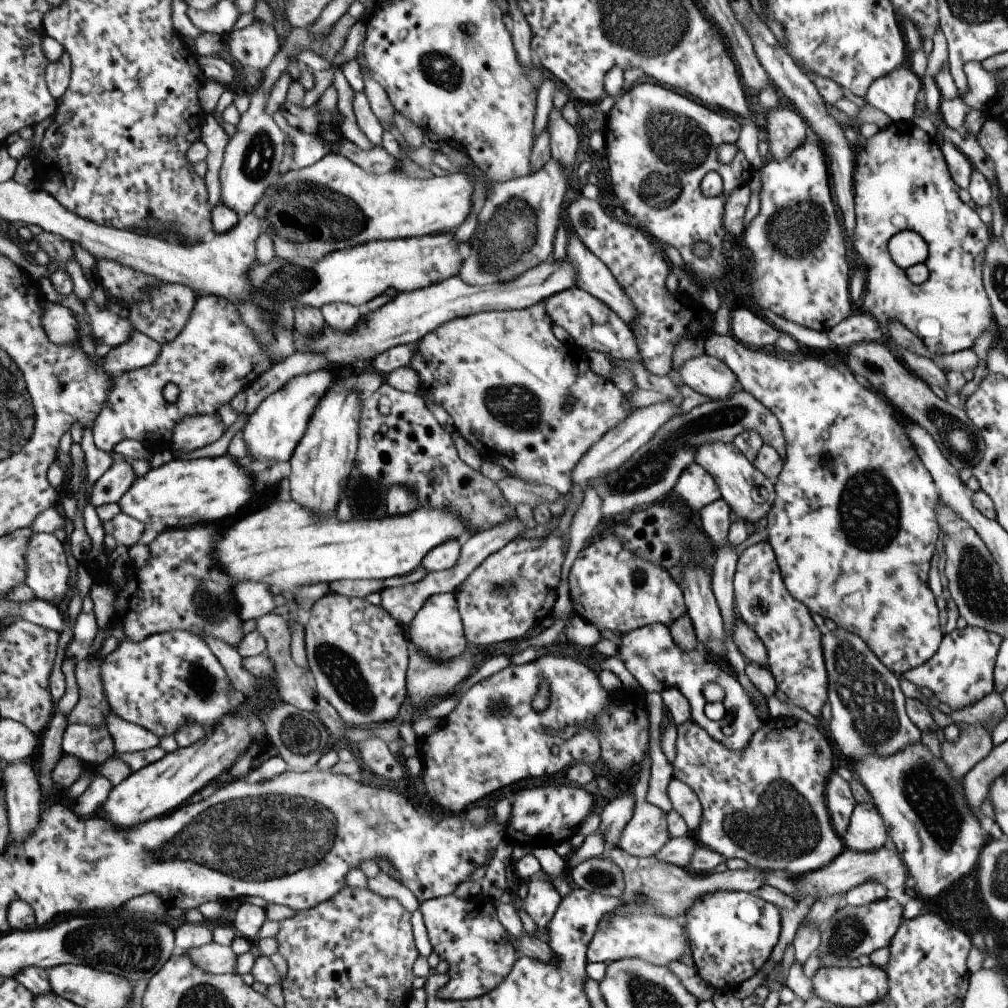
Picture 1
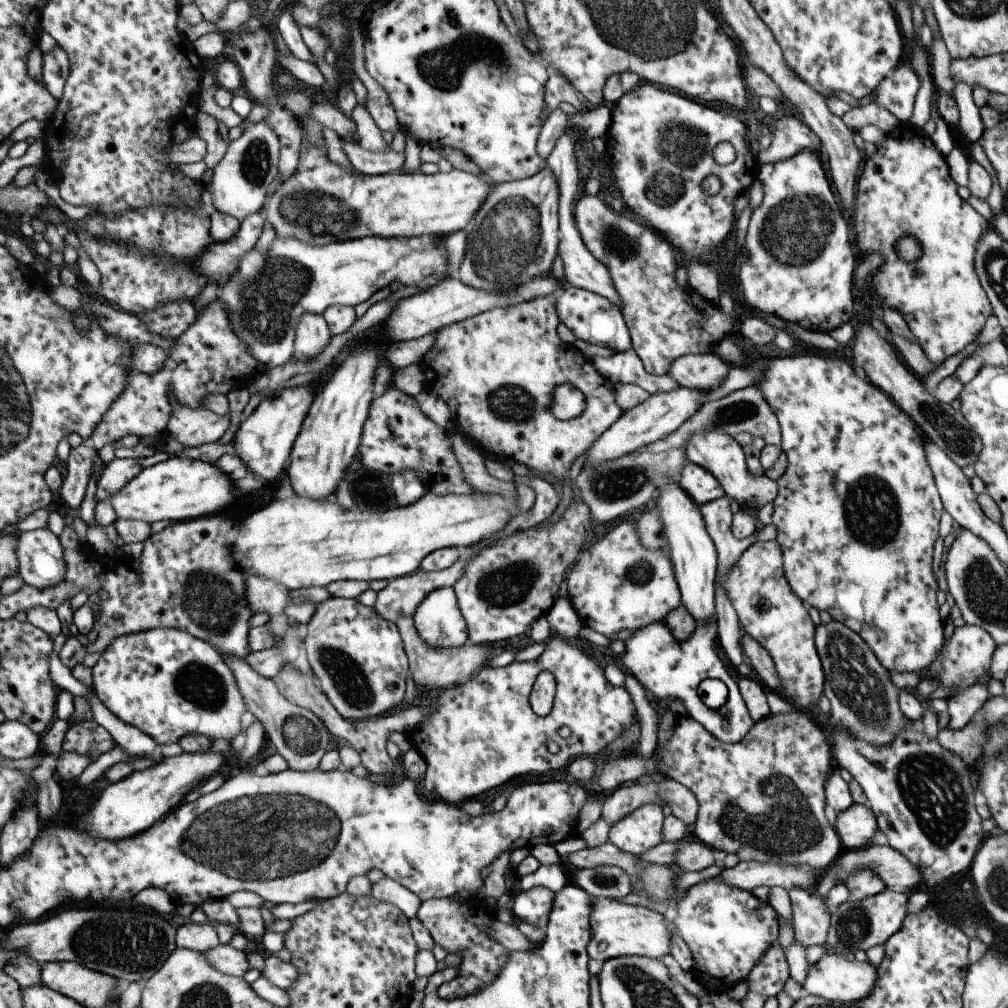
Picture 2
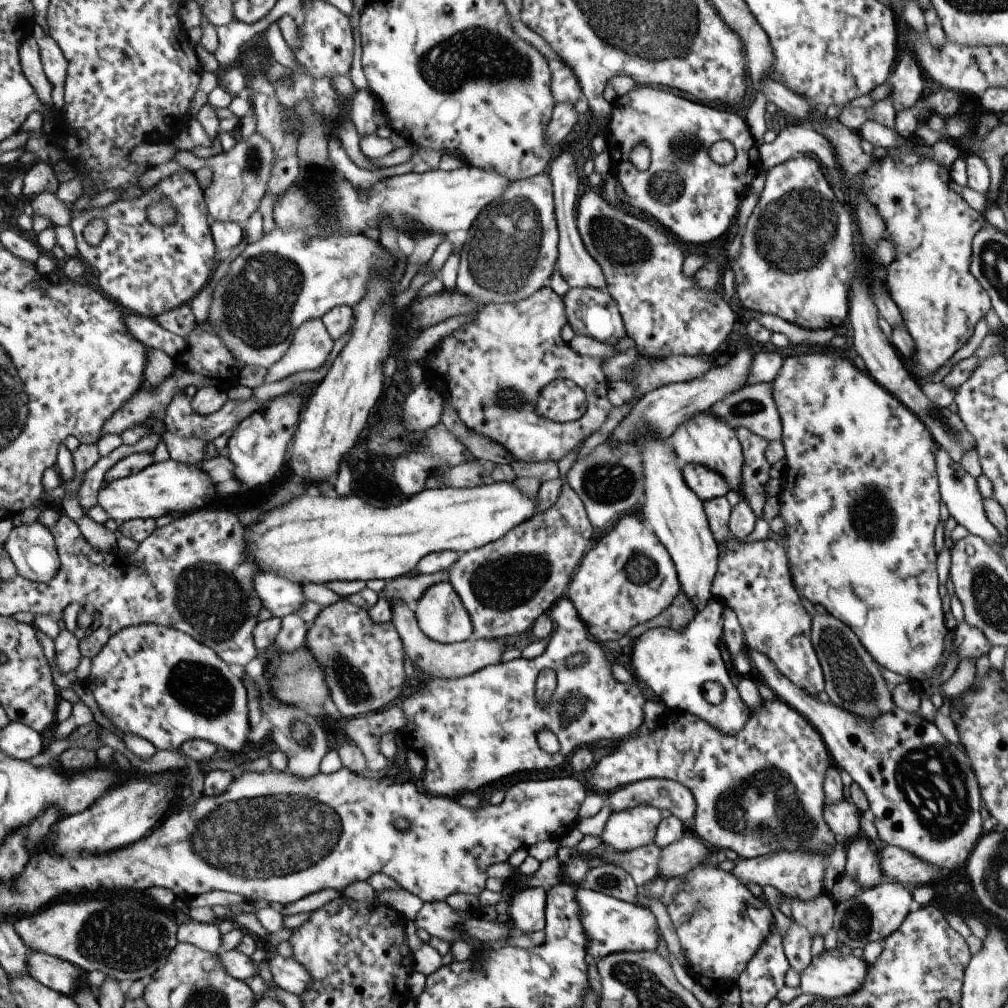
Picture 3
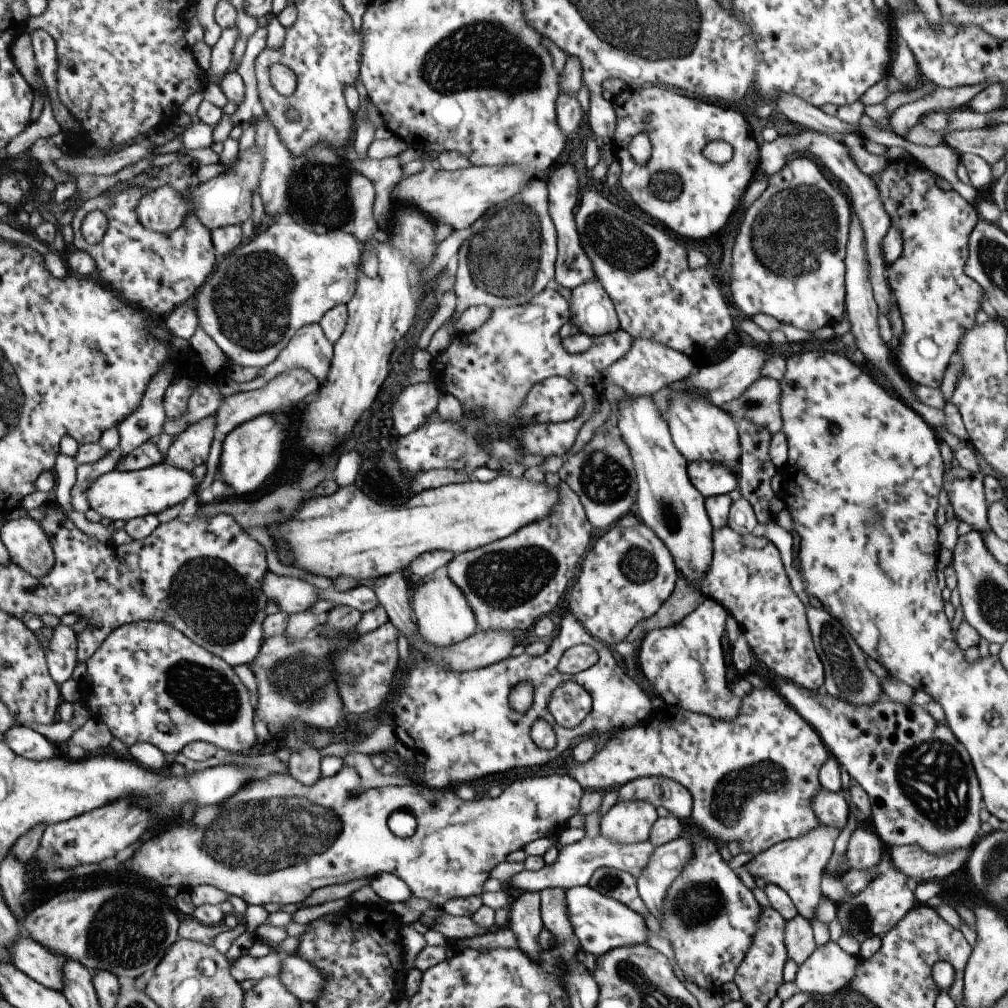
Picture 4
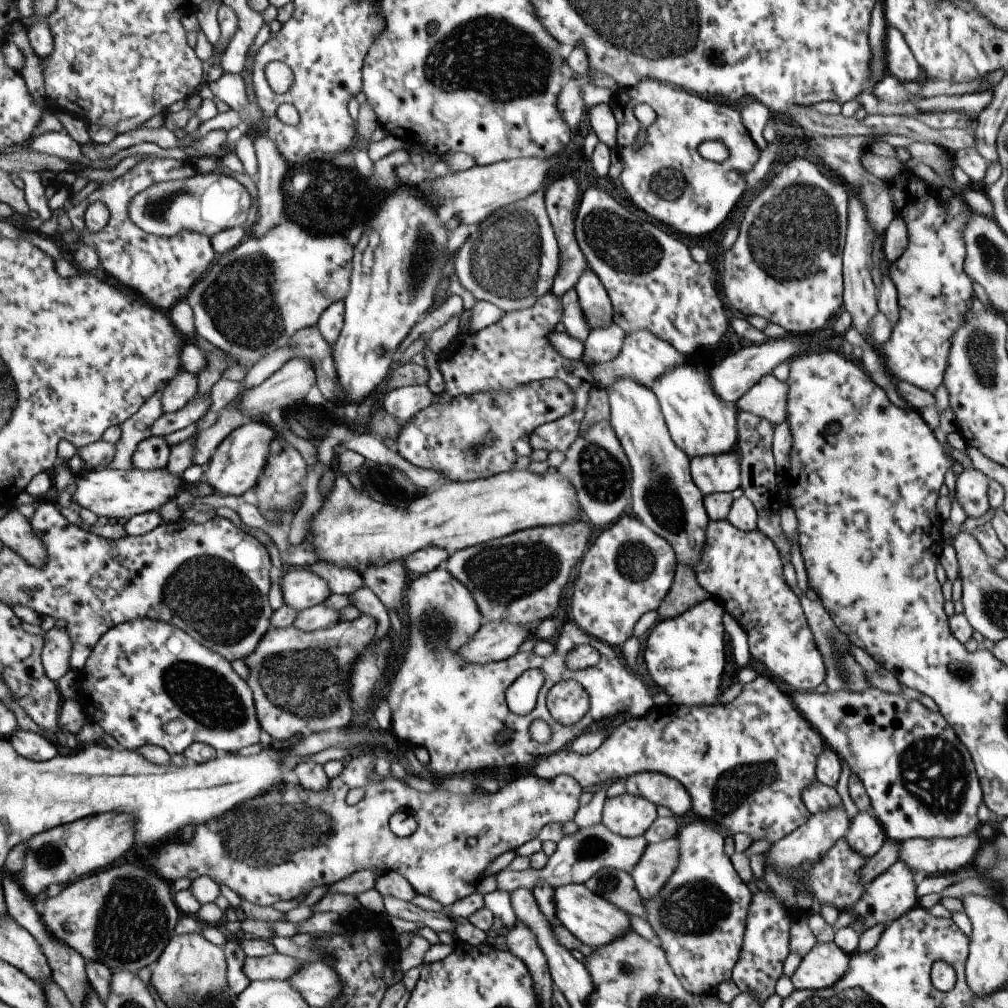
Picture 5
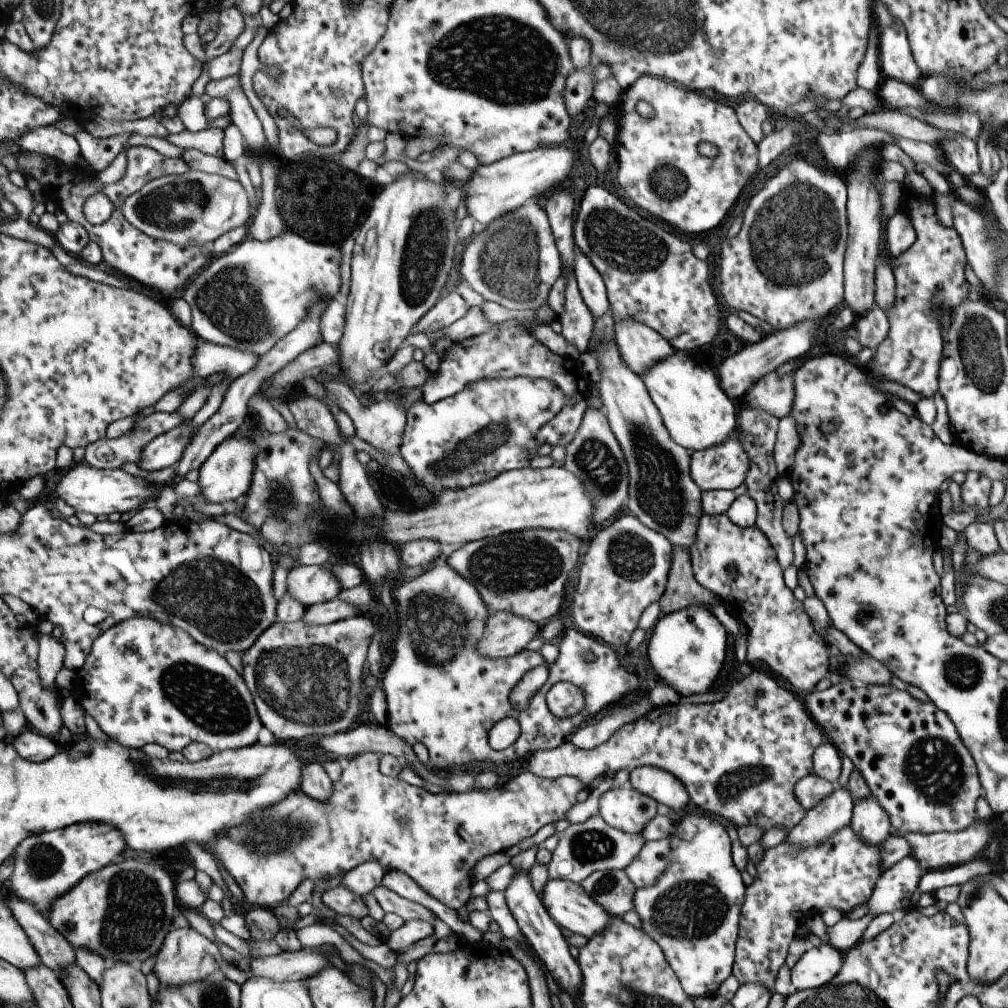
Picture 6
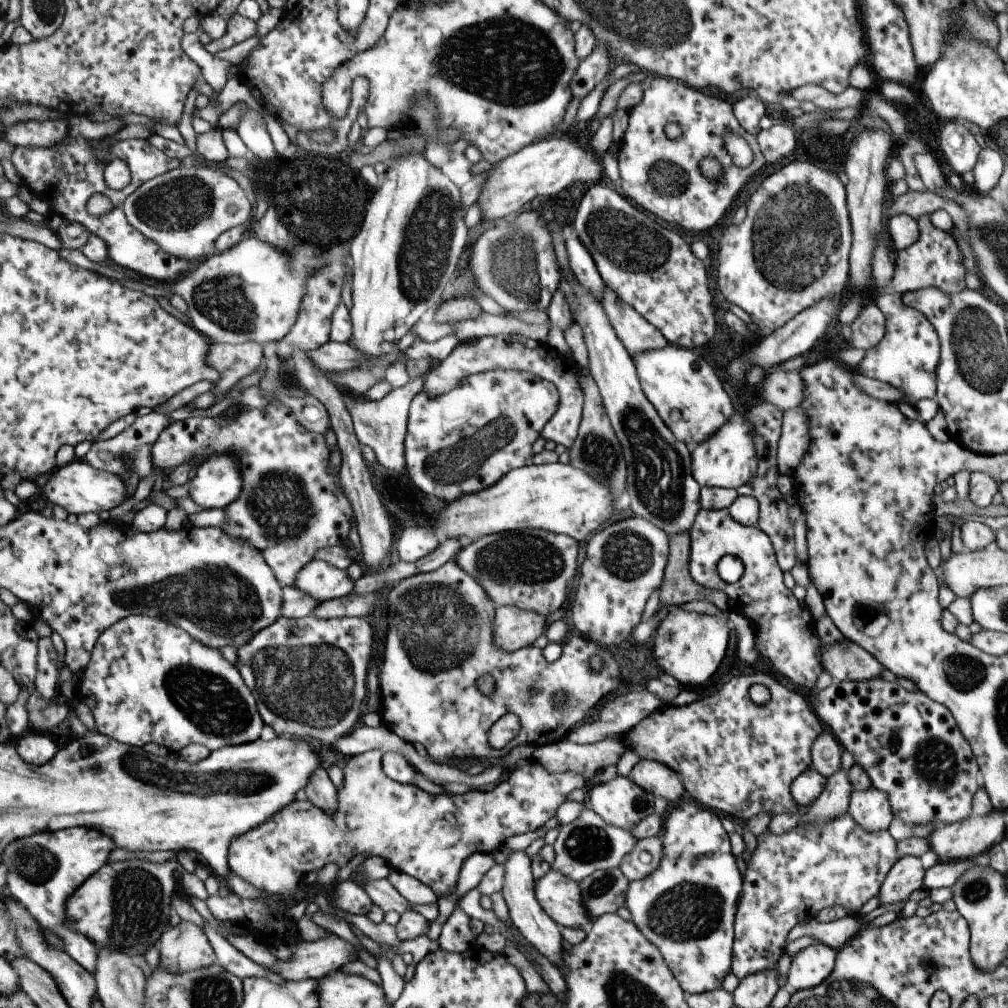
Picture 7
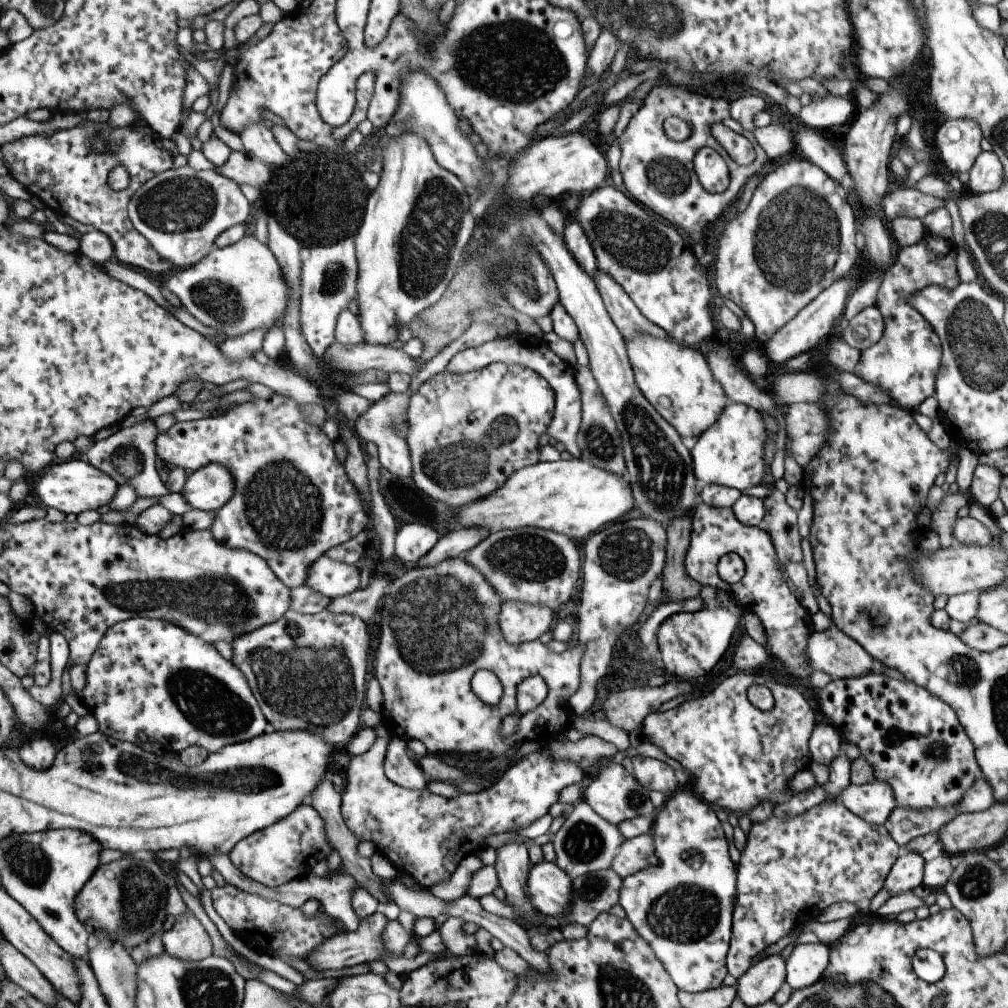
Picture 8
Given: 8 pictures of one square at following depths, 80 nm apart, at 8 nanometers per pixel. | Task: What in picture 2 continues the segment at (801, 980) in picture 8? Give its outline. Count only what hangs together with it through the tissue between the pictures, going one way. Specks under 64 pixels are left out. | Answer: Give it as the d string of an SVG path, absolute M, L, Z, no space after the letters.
M825 954L819 958L813 966L809 966L805 974L805 980L801 984L807 995L827 1002L843 1002L850 1005L851 1002L869 996L871 988L875 986L875 967L866 962L853 960L849 962L845 958L839 958L835 954Z

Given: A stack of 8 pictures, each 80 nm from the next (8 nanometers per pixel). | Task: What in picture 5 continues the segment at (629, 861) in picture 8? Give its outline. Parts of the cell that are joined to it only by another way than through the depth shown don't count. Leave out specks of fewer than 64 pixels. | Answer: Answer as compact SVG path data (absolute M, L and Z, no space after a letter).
M677 836L645 847L639 862L629 873L643 902L657 896L680 859Z

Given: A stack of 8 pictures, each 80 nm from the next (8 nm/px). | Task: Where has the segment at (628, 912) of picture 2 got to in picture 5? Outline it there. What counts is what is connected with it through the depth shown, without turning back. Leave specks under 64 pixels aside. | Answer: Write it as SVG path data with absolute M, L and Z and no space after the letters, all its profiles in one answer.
M561 885L553 889L555 903L555 918L579 942L596 949L601 945L609 944L621 937L626 931L631 931L629 916L614 904L593 894L583 885Z

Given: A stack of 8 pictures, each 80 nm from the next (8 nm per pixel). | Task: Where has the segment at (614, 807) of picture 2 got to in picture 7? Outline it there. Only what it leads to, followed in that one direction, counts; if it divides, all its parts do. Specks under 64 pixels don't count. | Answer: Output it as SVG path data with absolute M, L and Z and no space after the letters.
M639 758L628 777L645 792L663 798L675 806L687 798L682 782L675 773L665 765Z

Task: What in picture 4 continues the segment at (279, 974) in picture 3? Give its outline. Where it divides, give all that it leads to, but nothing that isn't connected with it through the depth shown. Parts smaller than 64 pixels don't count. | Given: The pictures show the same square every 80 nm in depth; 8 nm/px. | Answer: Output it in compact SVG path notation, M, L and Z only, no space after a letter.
M280 953L282 969L281 982L301 1001L314 1002L322 993L325 978L321 971L299 955Z

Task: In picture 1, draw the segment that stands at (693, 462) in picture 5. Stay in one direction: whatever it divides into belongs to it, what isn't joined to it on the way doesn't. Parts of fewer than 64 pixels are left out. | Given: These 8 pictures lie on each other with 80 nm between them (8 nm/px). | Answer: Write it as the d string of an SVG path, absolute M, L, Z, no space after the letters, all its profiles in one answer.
M695 463L689 464L689 467L681 472L673 492L679 496L679 500L689 508L693 515L707 504L720 498L716 482Z

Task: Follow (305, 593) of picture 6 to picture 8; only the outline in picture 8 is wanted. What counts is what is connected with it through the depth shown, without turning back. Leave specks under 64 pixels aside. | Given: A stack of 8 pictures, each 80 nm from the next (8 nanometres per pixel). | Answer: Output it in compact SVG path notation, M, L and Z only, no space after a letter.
M323 555L310 568L306 584L331 600L351 595L361 586L360 569Z

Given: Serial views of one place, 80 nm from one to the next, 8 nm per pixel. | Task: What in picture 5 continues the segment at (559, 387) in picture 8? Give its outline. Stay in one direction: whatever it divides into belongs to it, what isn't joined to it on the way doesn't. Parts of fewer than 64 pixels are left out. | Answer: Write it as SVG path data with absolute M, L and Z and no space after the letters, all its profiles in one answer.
M550 290L533 303L531 307L516 311L504 312L493 324L479 332L461 332L449 348L438 354L438 370L445 382L443 392L452 398L475 393L512 391L515 387L533 381L563 382L574 392L573 410L537 427L527 441L532 449L542 448L565 452L569 445L579 437L578 428L587 404L589 390L599 386L589 373L589 367L600 367L601 364L613 360L621 350L626 333L615 323L605 328L593 328L583 341L583 352L580 359L569 360L559 355L549 343L547 335L554 331L555 324L562 315L562 302Z

